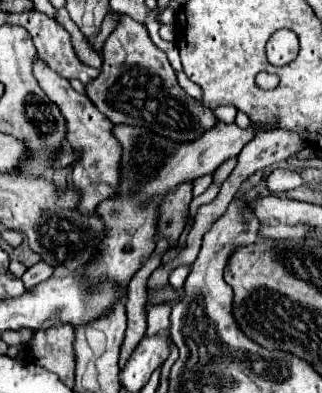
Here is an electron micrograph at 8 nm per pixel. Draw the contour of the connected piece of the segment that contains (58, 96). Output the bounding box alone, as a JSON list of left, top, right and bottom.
[32,56,122,212]

